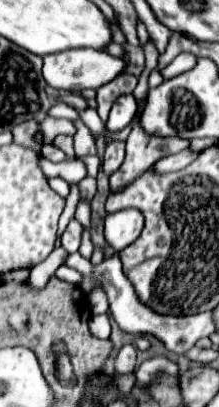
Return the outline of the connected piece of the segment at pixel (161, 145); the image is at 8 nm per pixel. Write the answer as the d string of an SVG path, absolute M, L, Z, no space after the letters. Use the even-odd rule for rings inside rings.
M135 121L131 135L127 137L127 155L119 171L115 171L109 179L111 191L121 191L121 187L133 183L137 175L143 175L153 163L163 159L165 155L179 153L189 149L189 141L181 137L153 137L141 131Z

